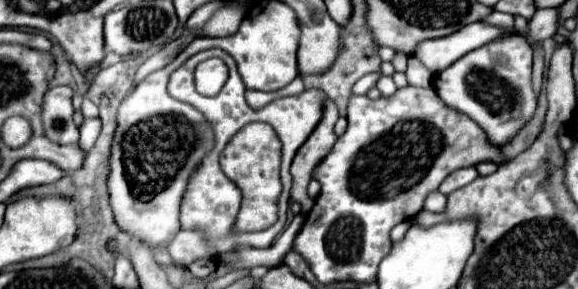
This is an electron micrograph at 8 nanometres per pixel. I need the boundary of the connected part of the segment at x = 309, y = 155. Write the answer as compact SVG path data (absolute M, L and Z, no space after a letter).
M327 100L323 120L319 122L319 126L313 130L313 134L307 138L307 142L299 148L299 152L293 158L291 200L301 204L301 214L307 214L313 206L313 198L309 198L309 194L307 194L307 184L311 180L311 170L315 168L315 164L329 152L329 148L337 140L337 136L333 132L337 118L339 118L339 112L337 112L335 104L331 100Z

